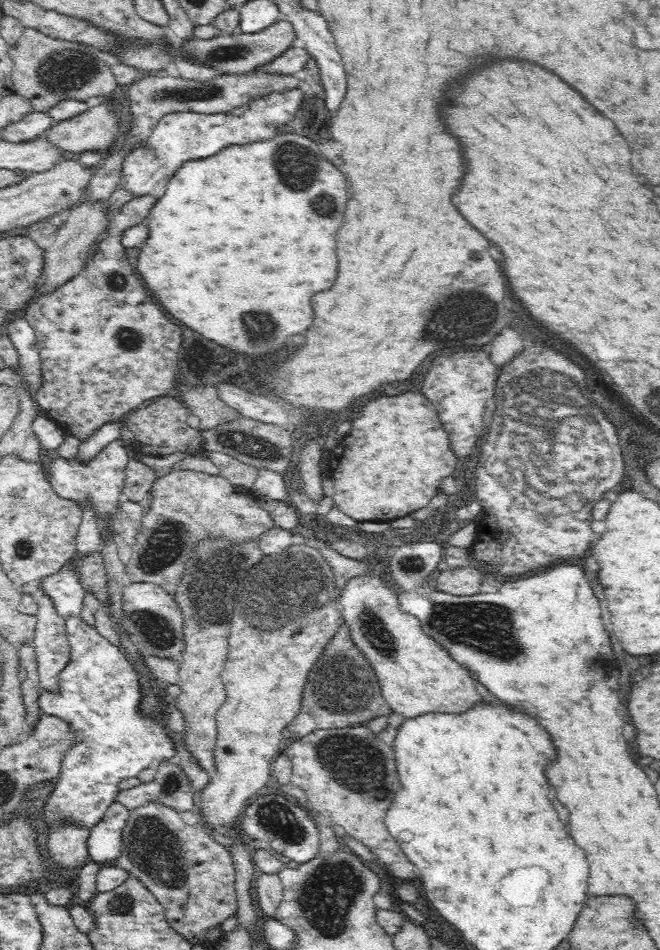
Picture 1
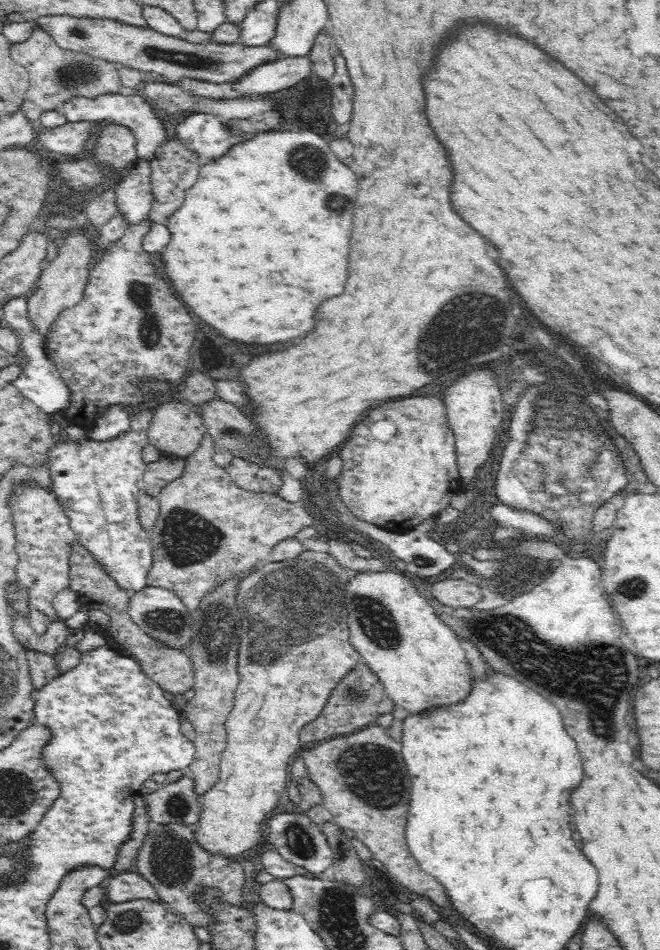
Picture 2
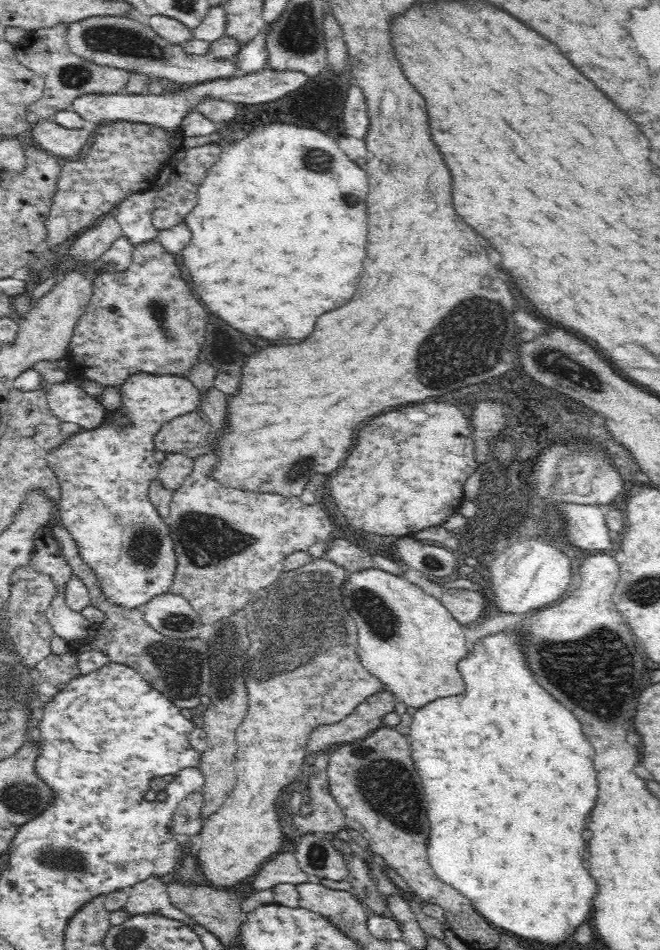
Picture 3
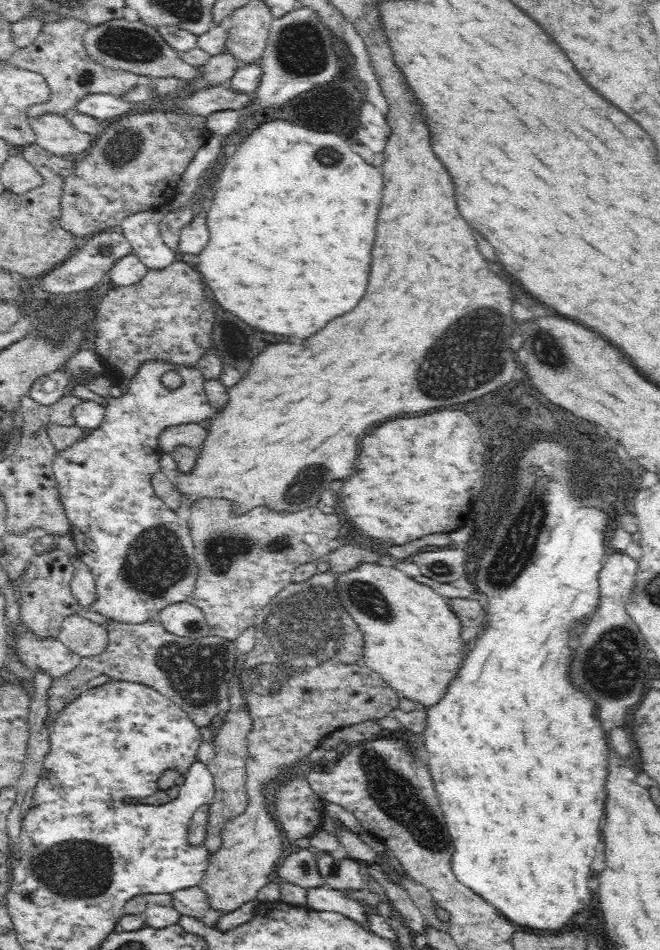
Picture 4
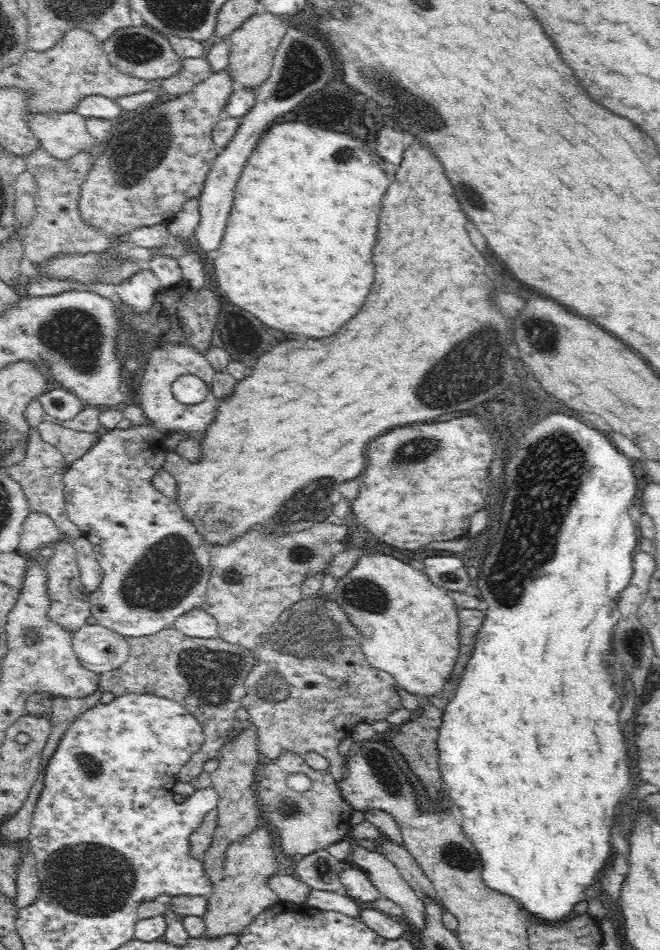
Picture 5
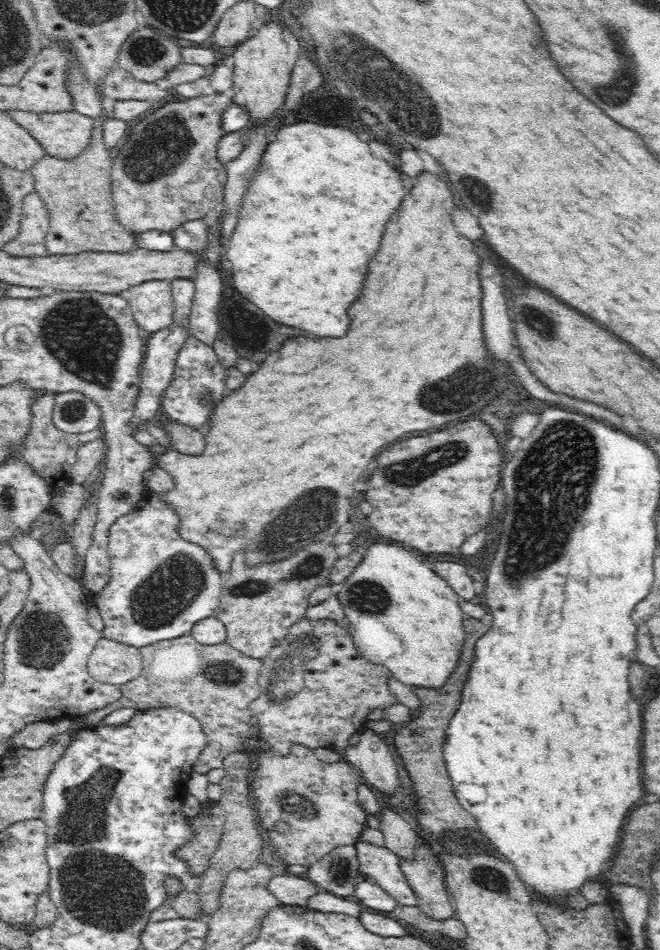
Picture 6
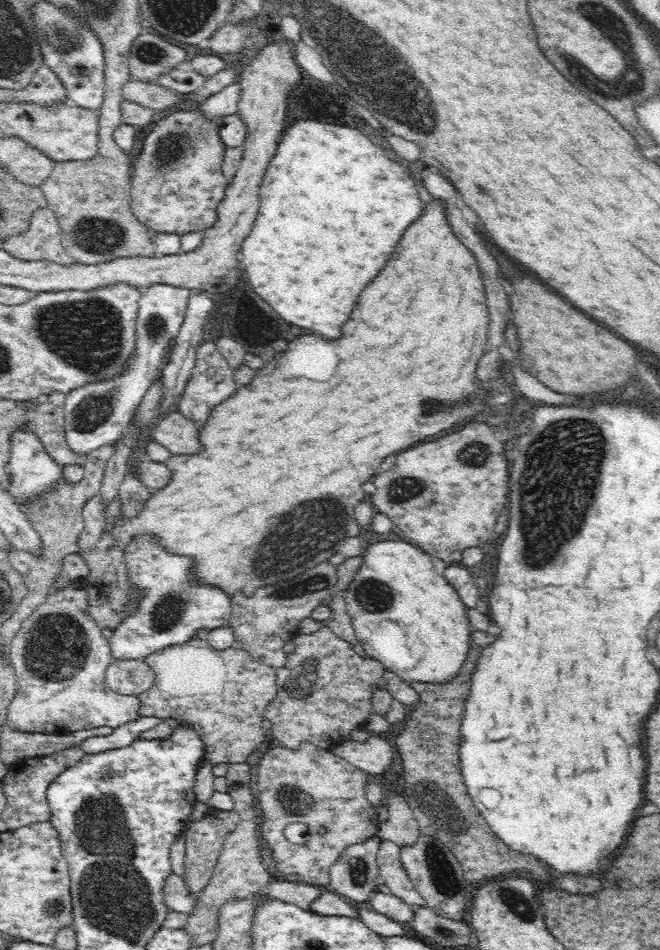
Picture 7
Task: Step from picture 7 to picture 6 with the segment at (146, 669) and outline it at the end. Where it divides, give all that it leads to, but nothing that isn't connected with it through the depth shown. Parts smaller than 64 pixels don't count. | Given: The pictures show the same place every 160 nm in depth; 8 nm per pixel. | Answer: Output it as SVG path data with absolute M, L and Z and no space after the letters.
M102 637L88 660L88 673L102 683L121 687L141 675L144 660L141 651Z

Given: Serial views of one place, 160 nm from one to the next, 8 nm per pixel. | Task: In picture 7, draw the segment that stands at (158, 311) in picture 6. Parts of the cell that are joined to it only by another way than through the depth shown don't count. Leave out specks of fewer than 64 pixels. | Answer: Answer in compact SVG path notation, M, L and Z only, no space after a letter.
M159 283L158 285L150 285L145 289L142 288L140 308L135 320L135 353L127 361L126 368L120 374L116 374L115 377L90 382L66 394L64 403L65 437L67 445L74 453L86 457L102 446L115 446L118 441L122 440L130 426L134 424L144 397L149 393L151 386L160 380L163 366L169 361L169 352L182 326L190 298L192 298L190 289L172 286L168 283Z

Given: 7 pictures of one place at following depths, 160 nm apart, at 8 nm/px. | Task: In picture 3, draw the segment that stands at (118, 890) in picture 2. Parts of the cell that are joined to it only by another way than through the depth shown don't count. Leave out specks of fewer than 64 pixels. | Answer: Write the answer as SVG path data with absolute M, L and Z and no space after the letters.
M150 877L134 886L128 887L130 894L125 909L131 915L157 914L177 921L185 925L196 924L192 918L178 910L170 900L167 883L163 880Z

